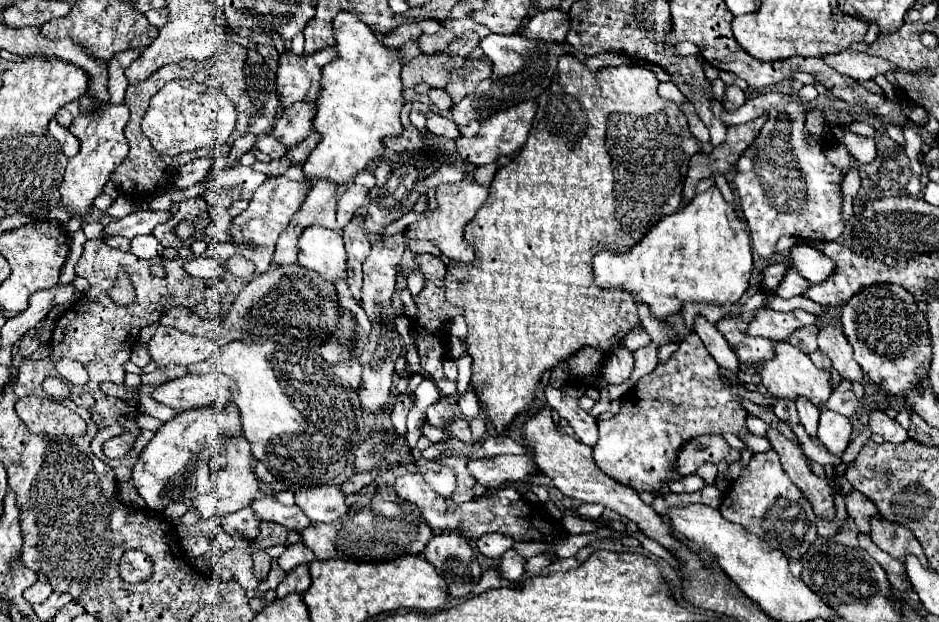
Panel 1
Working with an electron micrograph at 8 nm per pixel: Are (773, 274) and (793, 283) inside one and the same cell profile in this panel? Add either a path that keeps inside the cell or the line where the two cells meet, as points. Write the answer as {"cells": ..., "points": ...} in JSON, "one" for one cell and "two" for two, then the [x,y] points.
{"cells":"two","points":[[773,294],[778,289],[778,286],[780,286],[781,281],[785,278],[785,273],[788,273],[788,270],[791,267]]}

